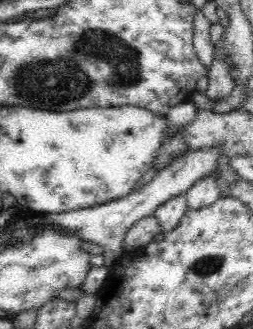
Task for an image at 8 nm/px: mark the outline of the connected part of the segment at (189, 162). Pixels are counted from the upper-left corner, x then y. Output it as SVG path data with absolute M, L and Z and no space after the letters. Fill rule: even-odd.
M204 148L203 150L191 150L185 156L178 158L170 163L169 166L158 170L157 174L152 180L143 188L134 189L126 195L125 198L120 198L114 201L106 202L104 205L97 205L91 208L84 208L79 210L65 211L62 213L49 213L48 216L34 216L27 220L20 220L17 223L16 238L19 241L28 241L31 235L30 225L34 223L46 223L51 221L55 225L62 228L62 232L74 235L83 241L92 241L96 245L100 245L104 250L103 257L105 258L105 266L111 268L124 252L123 240L128 232L128 229L142 217L152 215L154 210L162 203L166 203L168 199L172 199L178 193L185 193L194 185L200 177L212 173L216 168L216 161L220 157L220 148Z

